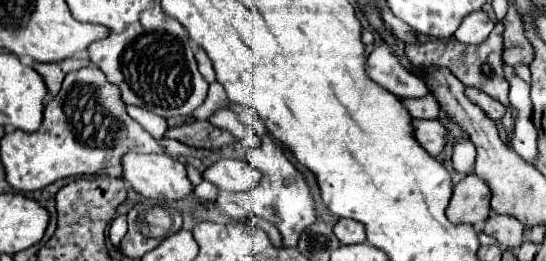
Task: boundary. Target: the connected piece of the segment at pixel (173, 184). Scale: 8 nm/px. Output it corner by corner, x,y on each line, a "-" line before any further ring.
127,152
121,158
121,178
131,184
135,192
147,198
161,198
161,200
179,200
187,198
193,192
193,186
187,178
187,170
179,160
173,160
167,154
135,154

